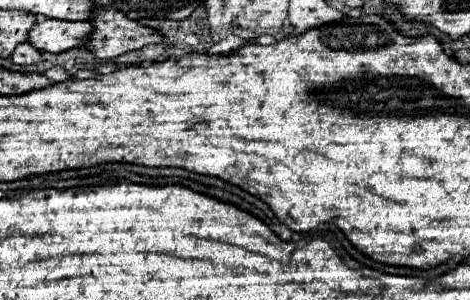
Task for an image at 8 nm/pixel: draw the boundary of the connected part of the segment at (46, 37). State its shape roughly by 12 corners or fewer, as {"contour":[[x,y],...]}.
{"contour":[[38,21],[28,43],[62,53],[90,37],[88,21]]}

